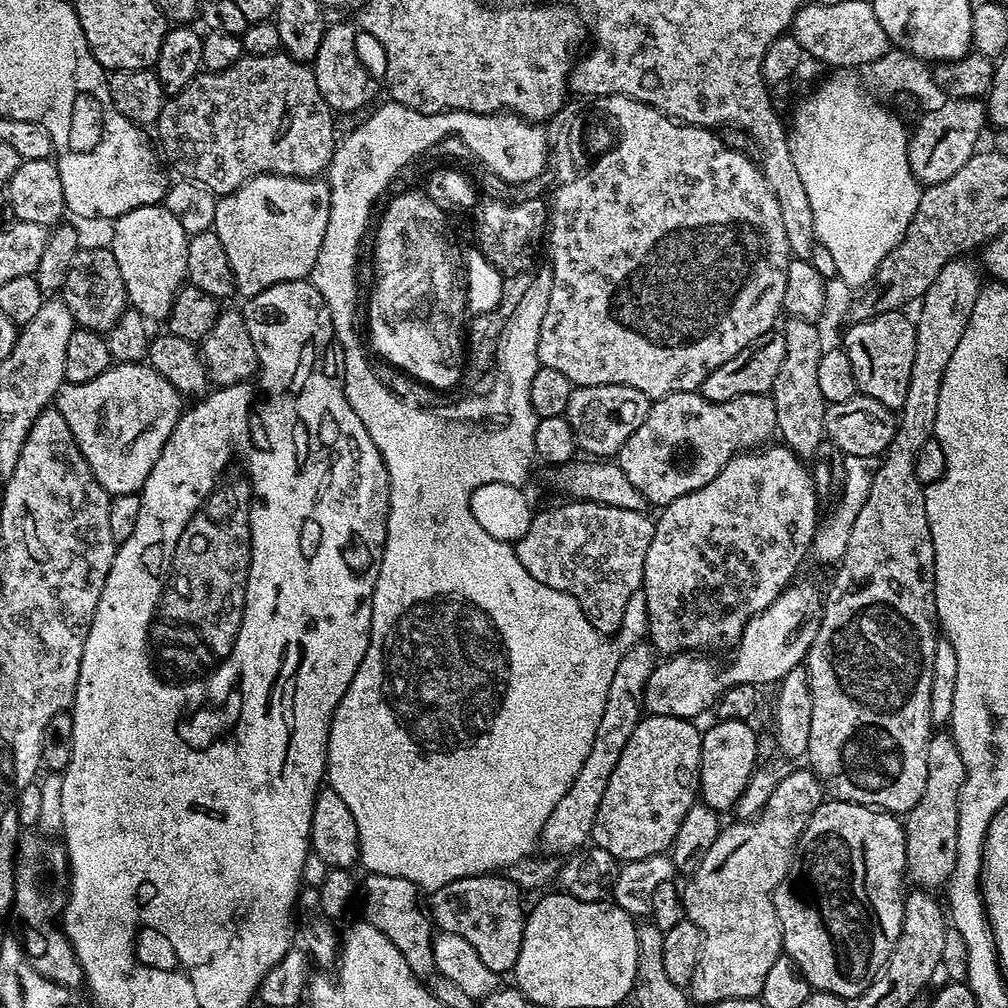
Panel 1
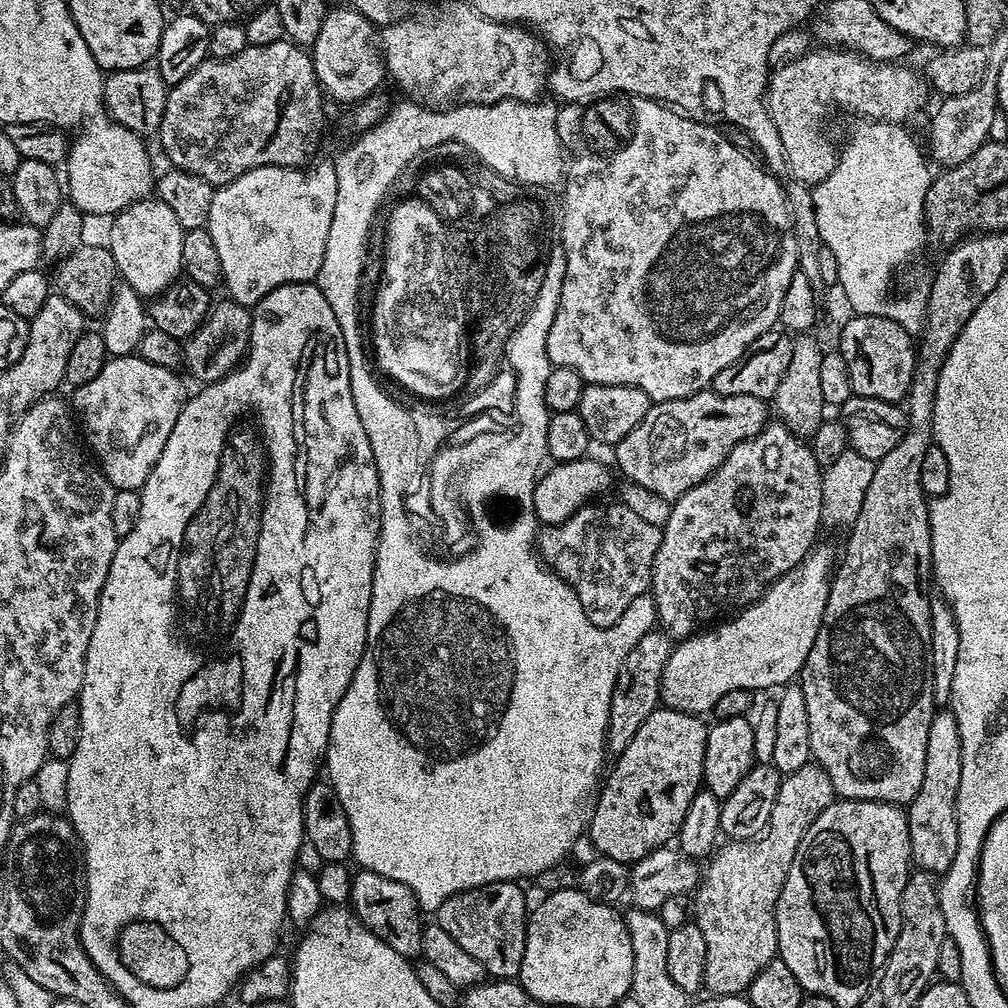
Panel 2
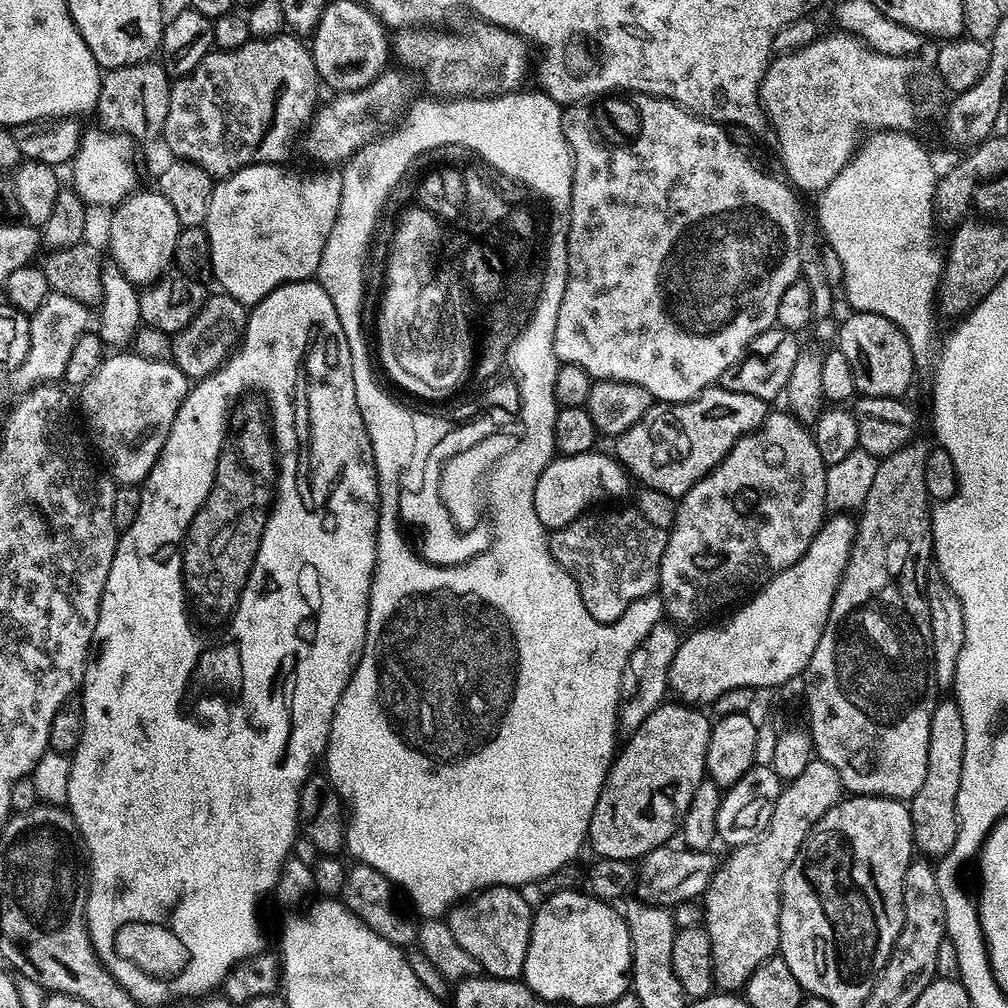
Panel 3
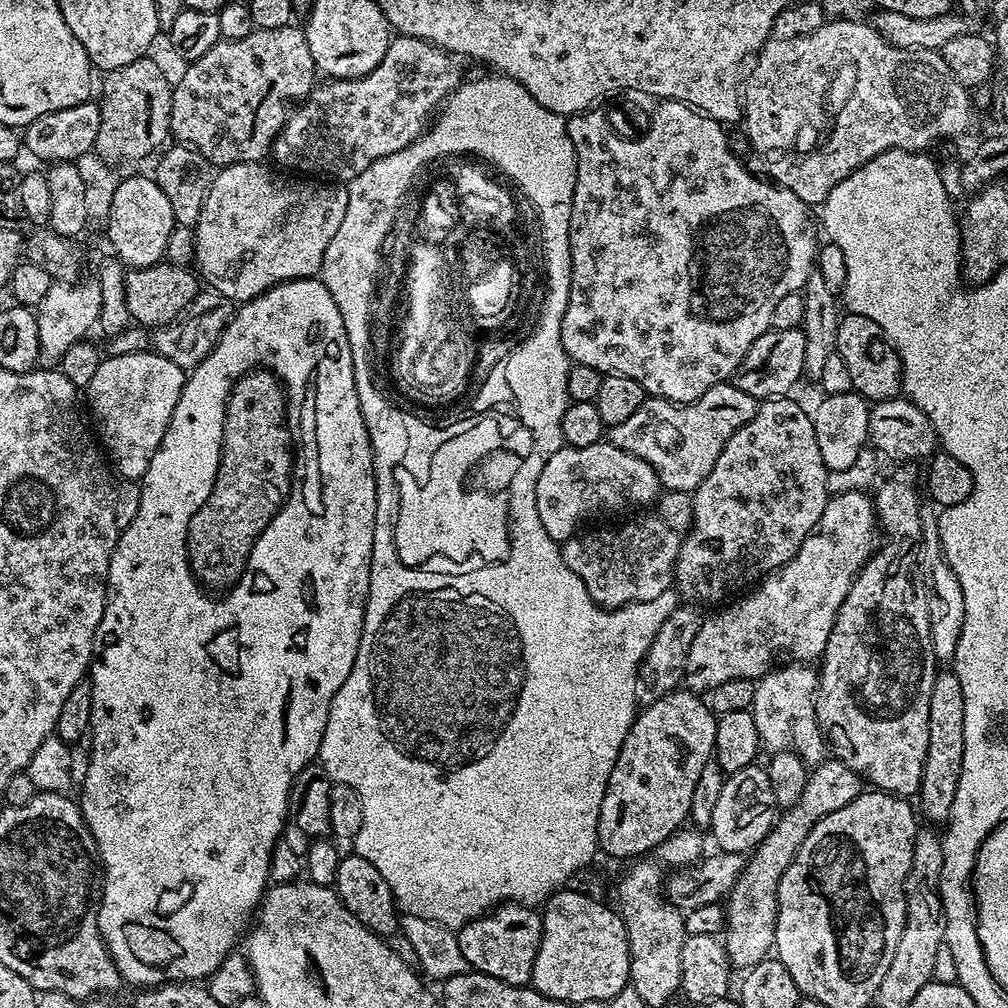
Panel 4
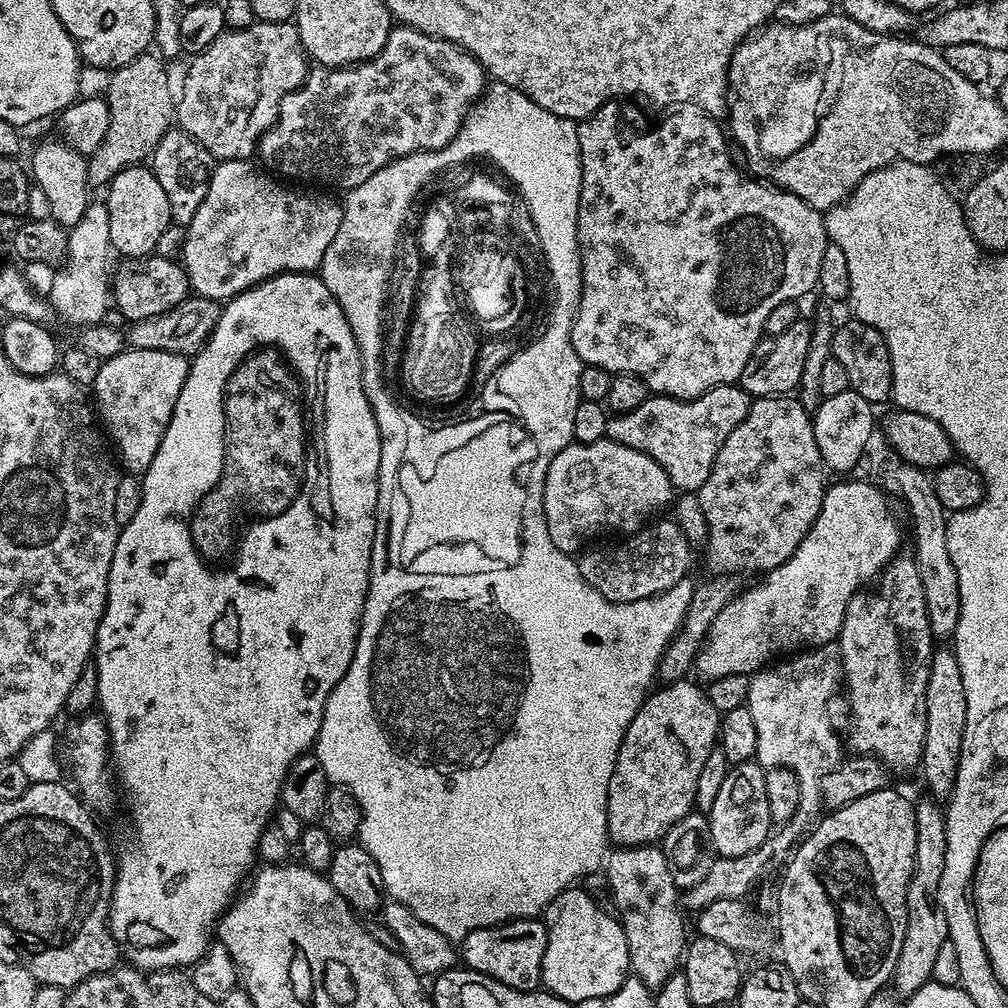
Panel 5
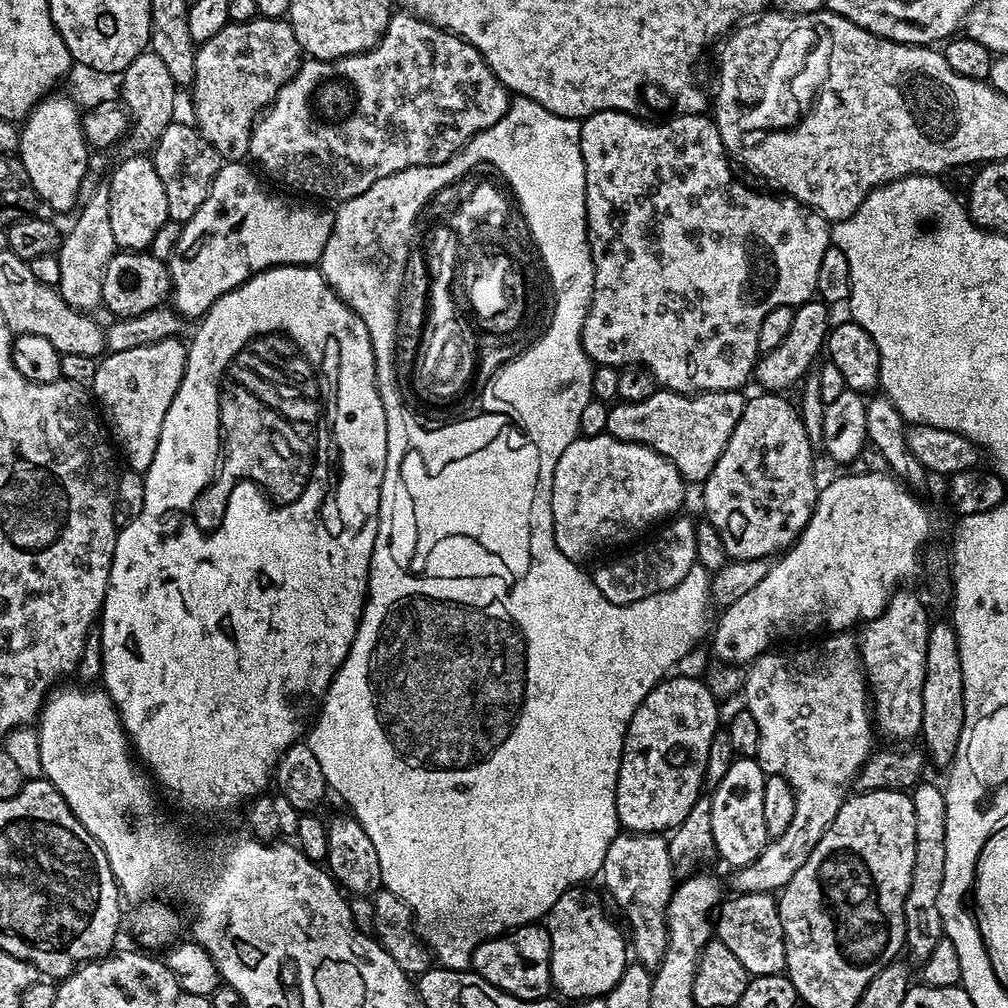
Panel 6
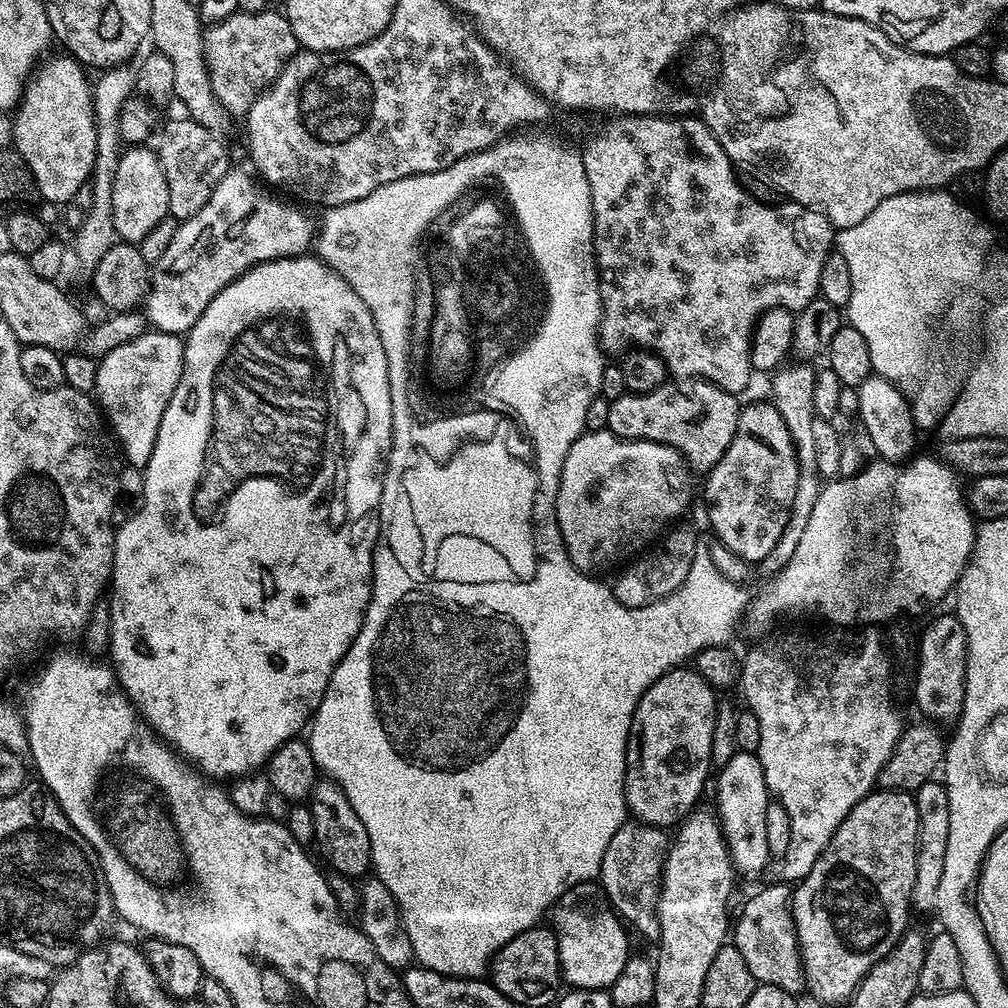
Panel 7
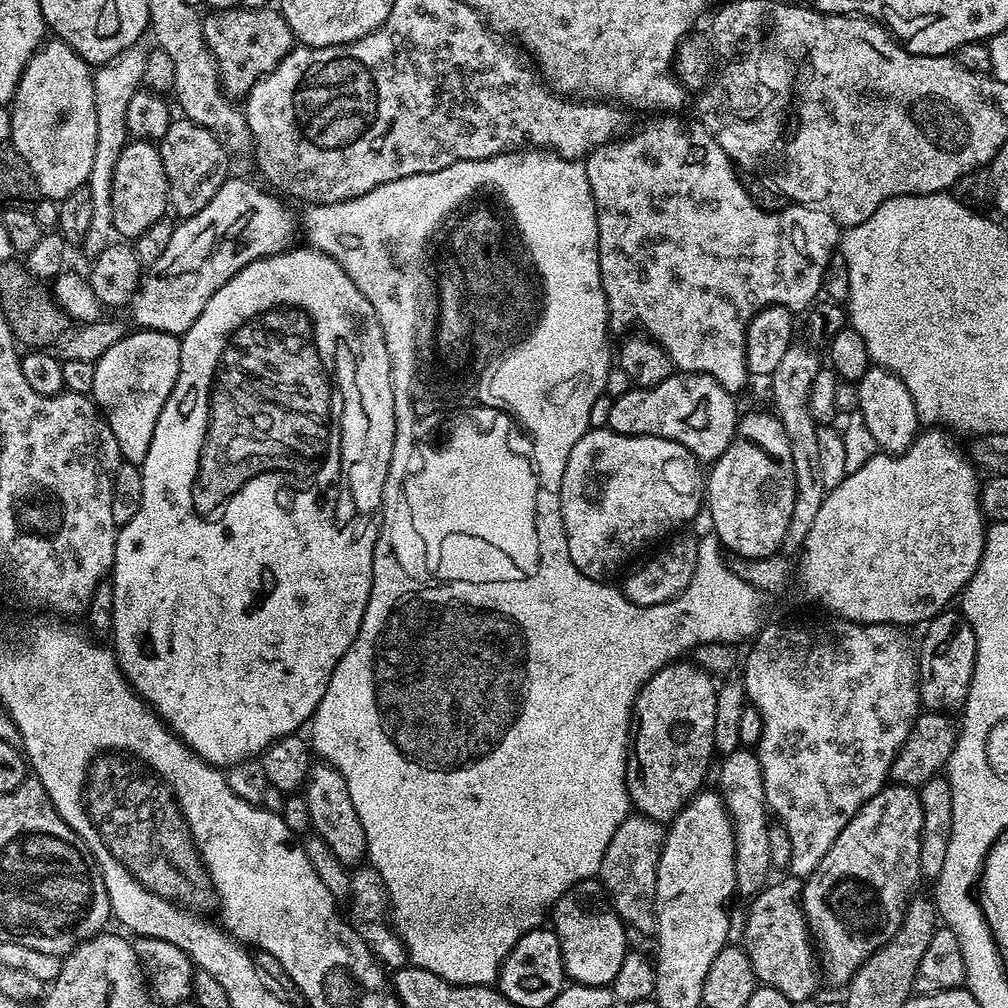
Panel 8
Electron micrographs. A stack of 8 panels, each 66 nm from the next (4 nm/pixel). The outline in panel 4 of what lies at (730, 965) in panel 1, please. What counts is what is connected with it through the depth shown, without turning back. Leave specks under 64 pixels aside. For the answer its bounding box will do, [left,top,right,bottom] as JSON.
[722,758,865,969]

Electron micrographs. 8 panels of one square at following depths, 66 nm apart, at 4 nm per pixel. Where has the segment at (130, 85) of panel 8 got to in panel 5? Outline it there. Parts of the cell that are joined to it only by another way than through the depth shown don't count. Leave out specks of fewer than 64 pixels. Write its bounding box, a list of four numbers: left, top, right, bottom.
[47,203,114,326]

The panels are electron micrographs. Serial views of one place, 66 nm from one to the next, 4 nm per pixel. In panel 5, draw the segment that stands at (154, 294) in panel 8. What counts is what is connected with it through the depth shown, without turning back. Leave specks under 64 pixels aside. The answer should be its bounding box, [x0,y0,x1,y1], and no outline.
[182,160,344,302]

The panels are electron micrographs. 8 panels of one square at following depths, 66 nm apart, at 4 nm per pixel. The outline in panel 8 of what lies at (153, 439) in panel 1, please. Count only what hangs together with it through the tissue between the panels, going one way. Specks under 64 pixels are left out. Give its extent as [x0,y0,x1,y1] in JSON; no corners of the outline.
[90,330,180,465]

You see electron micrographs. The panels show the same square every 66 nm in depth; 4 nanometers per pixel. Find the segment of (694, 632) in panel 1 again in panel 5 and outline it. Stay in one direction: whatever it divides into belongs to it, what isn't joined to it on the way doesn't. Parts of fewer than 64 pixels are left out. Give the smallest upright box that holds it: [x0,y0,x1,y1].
[698,395,826,574]

